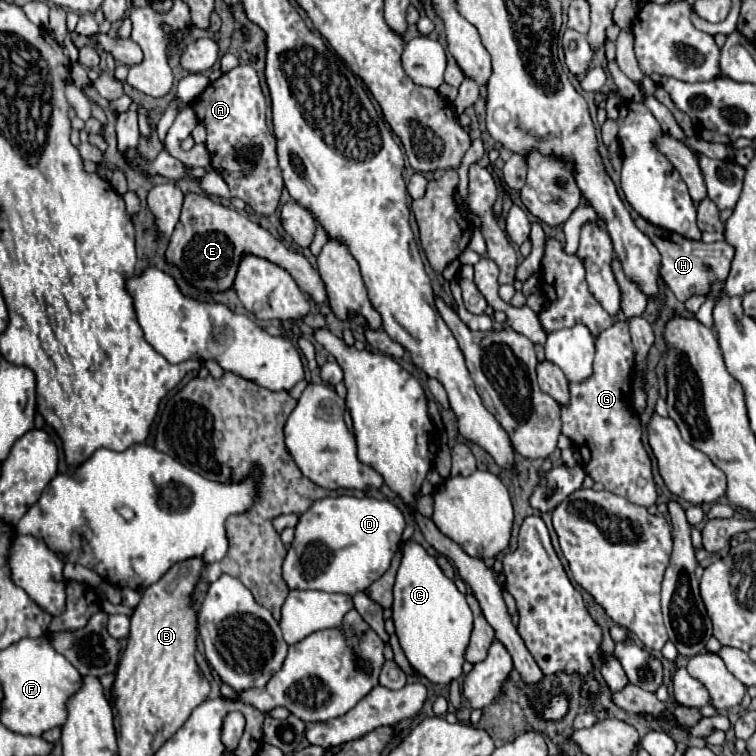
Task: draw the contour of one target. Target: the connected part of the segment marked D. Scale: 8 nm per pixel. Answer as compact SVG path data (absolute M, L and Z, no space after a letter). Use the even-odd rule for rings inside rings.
M349 495L319 499L299 515L295 539L283 561L283 581L289 589L317 589L353 597L389 569L403 529L403 513L387 499ZM313 547L321 547L321 551L313 551Z

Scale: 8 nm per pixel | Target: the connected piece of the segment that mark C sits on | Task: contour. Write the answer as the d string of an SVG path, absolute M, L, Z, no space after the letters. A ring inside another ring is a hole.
M413 541L401 545L403 559L395 581L393 621L399 643L411 667L433 683L449 685L461 675L465 663L465 649L473 629L473 613L465 601L465 595L455 583L445 577L435 557Z

